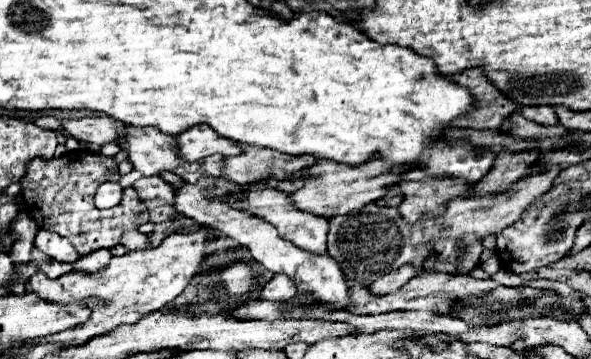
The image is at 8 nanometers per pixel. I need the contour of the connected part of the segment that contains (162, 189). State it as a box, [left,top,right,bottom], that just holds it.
[136,174,174,212]

